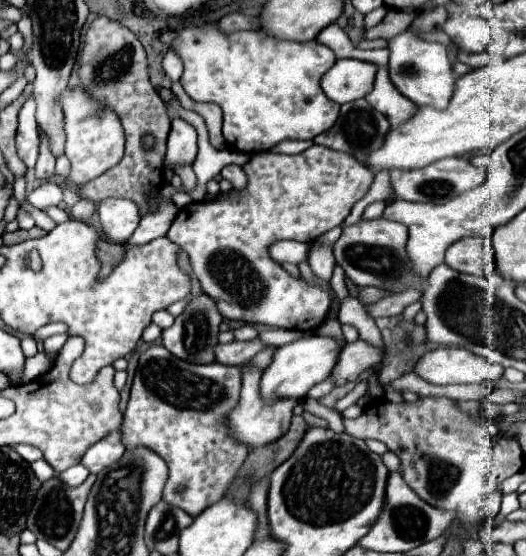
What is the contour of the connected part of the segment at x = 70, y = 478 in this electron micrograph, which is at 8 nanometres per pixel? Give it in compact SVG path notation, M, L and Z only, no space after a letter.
M75 464L75 466L67 468L65 472L61 472L59 474L59 480L65 486L79 486L81 482L85 482L87 476L89 476L89 470L85 470L85 466L81 466L81 464Z

